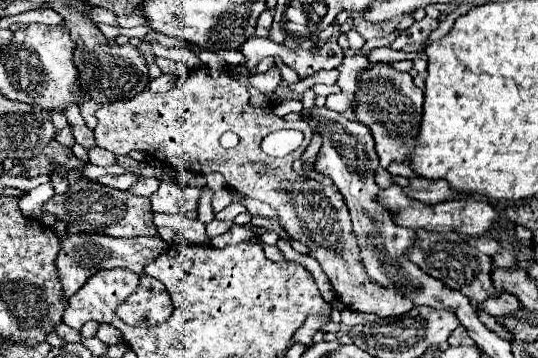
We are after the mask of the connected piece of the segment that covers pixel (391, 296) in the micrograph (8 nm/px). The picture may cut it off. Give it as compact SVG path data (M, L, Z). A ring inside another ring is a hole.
M200 68L200 70L192 72L188 78L184 78L184 80L182 80L182 84L180 84L178 88L170 90L170 92L164 92L164 94L154 94L154 92L150 92L150 90L144 90L142 94L138 94L138 96L134 96L134 98L130 98L130 100L120 100L120 102L104 104L104 106L96 112L96 118L98 118L98 126L94 128L94 136L96 136L96 146L98 146L98 148L110 150L110 152L114 152L116 156L126 156L130 150L144 150L144 152L152 154L154 158L158 158L158 162L162 162L162 164L170 164L170 166L176 166L178 170L196 172L196 174L220 172L220 174L226 178L226 184L228 184L232 190L242 192L242 194L246 194L246 196L250 196L250 198L256 198L256 200L266 202L266 204L270 204L272 208L276 208L276 210L278 210L278 214L280 214L280 222L282 222L284 230L290 234L290 238L294 238L294 240L298 240L298 242L302 242L302 244L306 244L306 246L310 248L310 256L312 256L312 258L316 258L316 260L320 262L320 266L322 266L322 270L326 272L326 276L328 276L330 284L334 286L334 292L338 294L336 298L338 298L340 302L344 302L348 310L356 310L356 312L372 312L372 314L376 314L376 316L380 316L380 318L386 318L386 316L400 316L400 314L406 314L406 312L414 306L414 304L412 304L406 296L402 296L402 294L398 294L398 292L394 292L394 290L386 290L386 288L378 286L376 282L370 282L370 276L366 274L366 270L362 270L362 262L358 262L358 244L356 244L356 238L354 238L354 230L352 230L350 214L348 214L348 208L346 208L346 204L344 204L344 198L340 196L340 192L336 190L336 186L324 186L324 184L320 184L320 182L316 182L316 180L312 180L312 178L308 178L308 176L300 176L300 174L296 174L296 172L294 172L292 162L296 160L296 154L298 154L298 152L302 152L302 150L306 148L308 140L312 138L312 130L310 130L310 126L308 126L304 120L296 120L296 124L284 122L282 118L274 116L274 114L270 112L270 108L252 108L252 106L248 106L248 92L246 92L246 86L244 86L240 80L236 80L236 78L234 78L234 74L230 74L230 72L226 72L226 70L204 70L204 68ZM282 128L294 128L294 130L300 130L300 132L304 134L304 142L302 142L302 146L300 146L300 150L298 150L298 152L292 152L292 154L288 154L286 158L272 158L272 156L268 156L268 154L264 154L264 152L262 152L260 142L262 142L262 140L264 140L264 136L268 136L270 132L276 132L276 130L282 130ZM228 130L232 130L234 134L238 134L238 136L240 136L238 146L236 146L236 148L230 148L230 150L226 150L226 148L222 148L222 146L220 146L220 136L222 136L224 132L228 132Z

